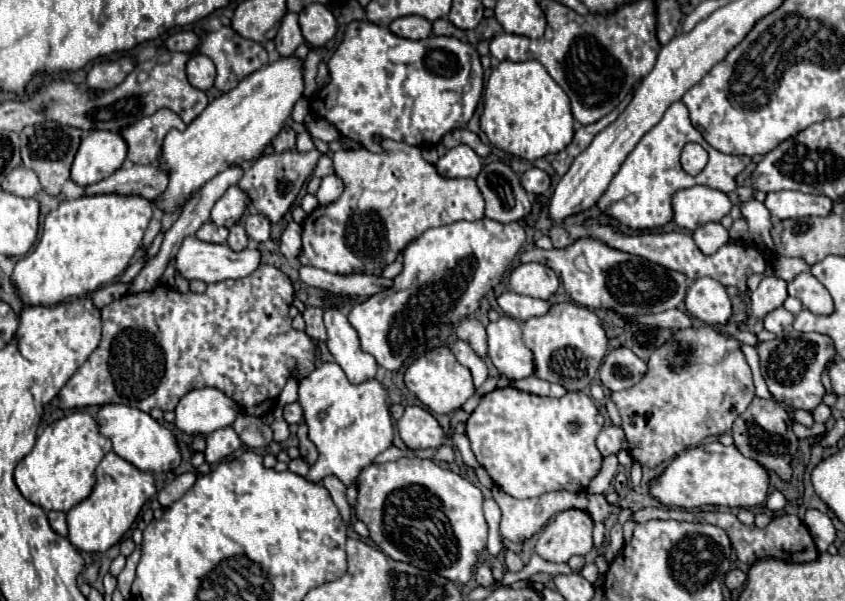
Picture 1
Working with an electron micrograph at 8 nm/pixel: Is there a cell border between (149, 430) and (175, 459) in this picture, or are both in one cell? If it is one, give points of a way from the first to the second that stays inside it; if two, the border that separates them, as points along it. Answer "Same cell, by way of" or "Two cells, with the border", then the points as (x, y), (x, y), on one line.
Same cell, by way of (156, 450)

